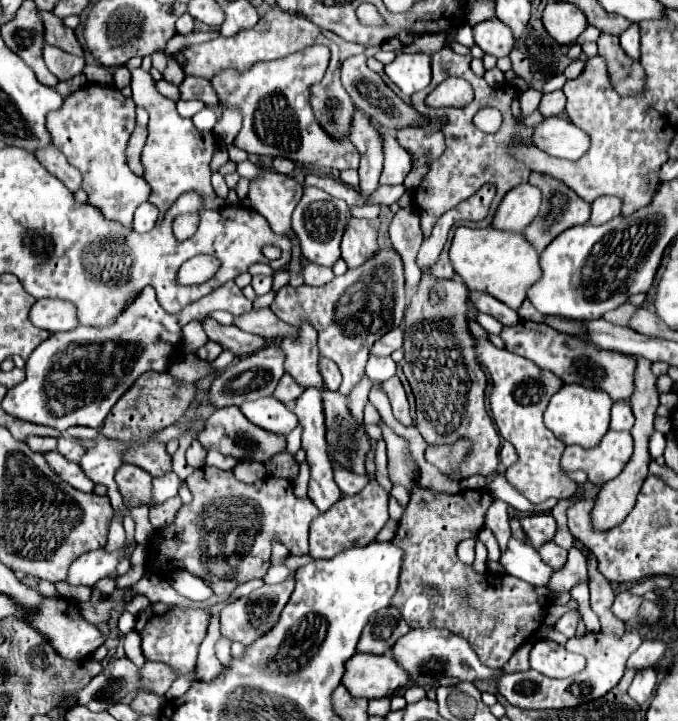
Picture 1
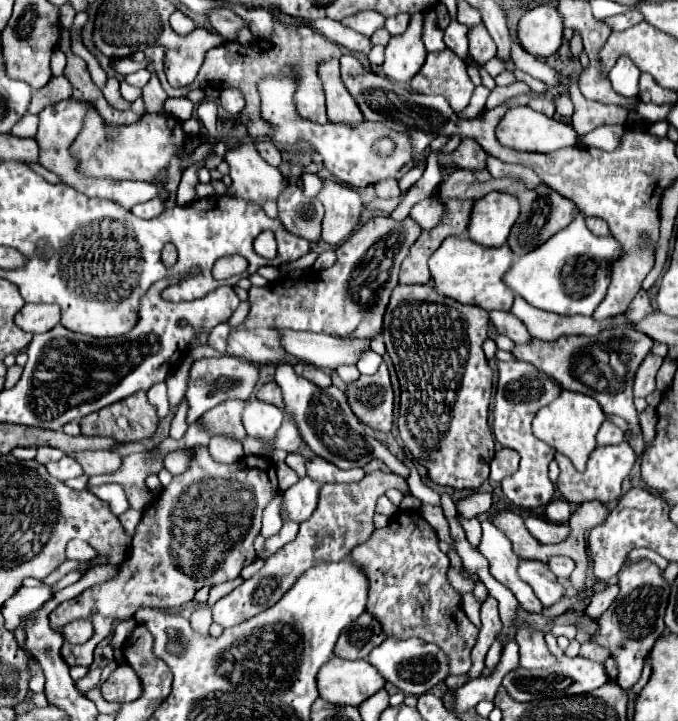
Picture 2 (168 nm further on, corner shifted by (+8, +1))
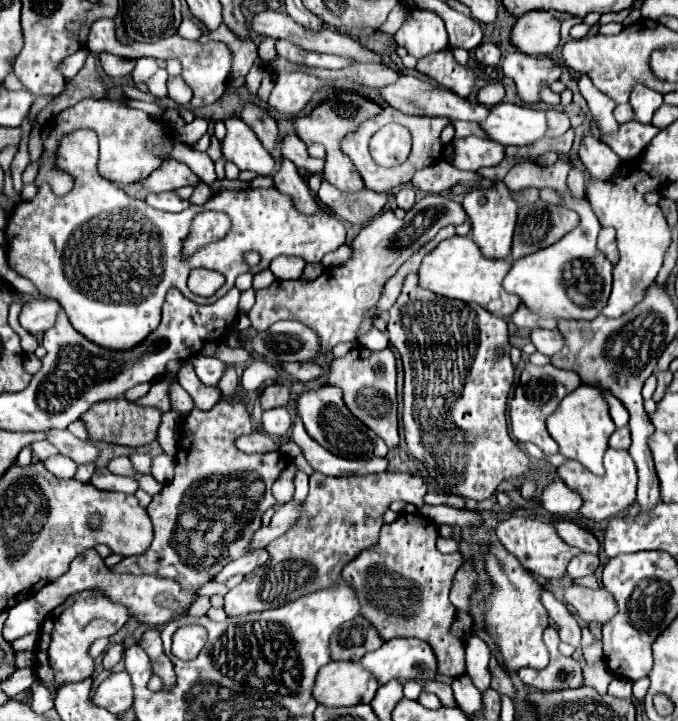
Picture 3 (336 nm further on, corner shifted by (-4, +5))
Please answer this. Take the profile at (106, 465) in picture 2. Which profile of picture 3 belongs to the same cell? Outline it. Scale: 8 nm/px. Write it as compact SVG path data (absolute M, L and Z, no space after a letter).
M68 429L48 431L48 441L54 443L62 455L68 455L76 463L94 463L100 455L100 449L92 441L82 441L74 437Z

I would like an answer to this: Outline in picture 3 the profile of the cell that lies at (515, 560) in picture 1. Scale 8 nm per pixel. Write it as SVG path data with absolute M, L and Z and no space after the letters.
M570 583L564 587L564 601L570 607L574 607L574 611L580 615L584 623L590 621L606 623L608 619L612 619L612 615L616 615L616 601L604 589L592 591Z

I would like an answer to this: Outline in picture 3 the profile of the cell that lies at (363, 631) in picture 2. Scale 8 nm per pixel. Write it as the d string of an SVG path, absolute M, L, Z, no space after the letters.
M356 617L332 635L332 661L360 661L368 651L374 651L384 641L378 629L364 617Z

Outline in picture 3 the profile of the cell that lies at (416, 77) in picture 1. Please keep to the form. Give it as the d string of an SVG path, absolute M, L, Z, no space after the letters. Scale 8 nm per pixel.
M410 9L404 25L396 31L394 41L418 61L430 53L448 47L448 35L440 15L424 9Z

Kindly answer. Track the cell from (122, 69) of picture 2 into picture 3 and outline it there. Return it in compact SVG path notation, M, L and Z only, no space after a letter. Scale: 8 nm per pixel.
M100 55L100 65L104 71L108 71L114 79L128 77L134 71L134 59L120 59L114 55Z

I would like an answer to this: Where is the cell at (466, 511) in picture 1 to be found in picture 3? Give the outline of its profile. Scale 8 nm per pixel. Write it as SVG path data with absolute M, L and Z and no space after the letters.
M404 513L394 523L382 525L380 541L364 549L356 559L352 559L352 563L344 567L342 579L346 583L352 583L352 587L356 587L356 595L362 603L360 615L366 617L380 631L380 637L384 641L392 637L416 637L430 643L430 647L436 651L436 657L440 661L440 675L456 679L466 673L466 657L464 657L466 643L454 637L450 631L456 619L456 607L450 603L448 593L450 593L452 577L456 569L464 563L464 559L458 553L450 553L450 555L440 553L436 549L436 539L438 539L438 527L432 519L420 513Z

